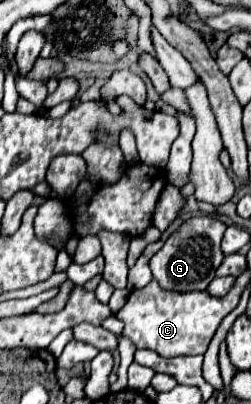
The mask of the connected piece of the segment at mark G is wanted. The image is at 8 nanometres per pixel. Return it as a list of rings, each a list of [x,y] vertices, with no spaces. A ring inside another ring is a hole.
[[[198,216],[198,218],[186,220],[164,242],[164,246],[150,258],[152,276],[166,290],[178,290],[178,292],[206,290],[206,286],[214,280],[216,268],[220,266],[224,258],[220,250],[220,240],[222,240],[224,230],[226,230],[226,224],[210,216]]]

